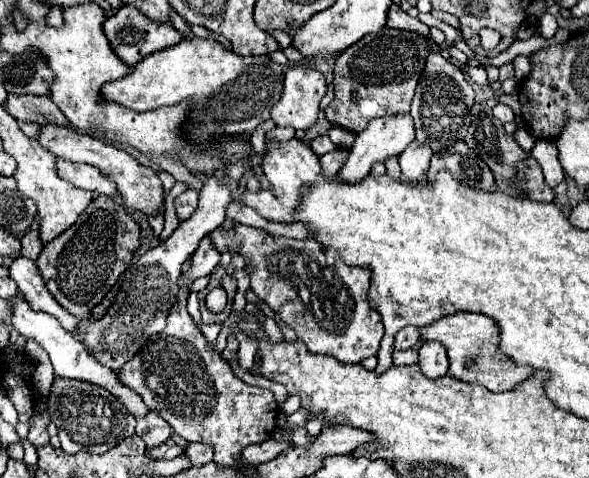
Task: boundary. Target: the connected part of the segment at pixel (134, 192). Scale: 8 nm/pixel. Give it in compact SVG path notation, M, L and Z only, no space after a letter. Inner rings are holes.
M61 125L41 127L37 141L41 143L41 147L55 153L55 157L59 157L59 159L75 161L75 163L89 163L89 165L95 165L97 169L101 169L105 175L109 175L109 179L113 179L117 183L117 189L127 207L137 209L145 215L155 215L163 209L163 187L161 187L157 173L151 167L137 163L127 151L123 151L115 145L103 143L99 139L93 139L89 135L77 133L71 127L61 127Z

